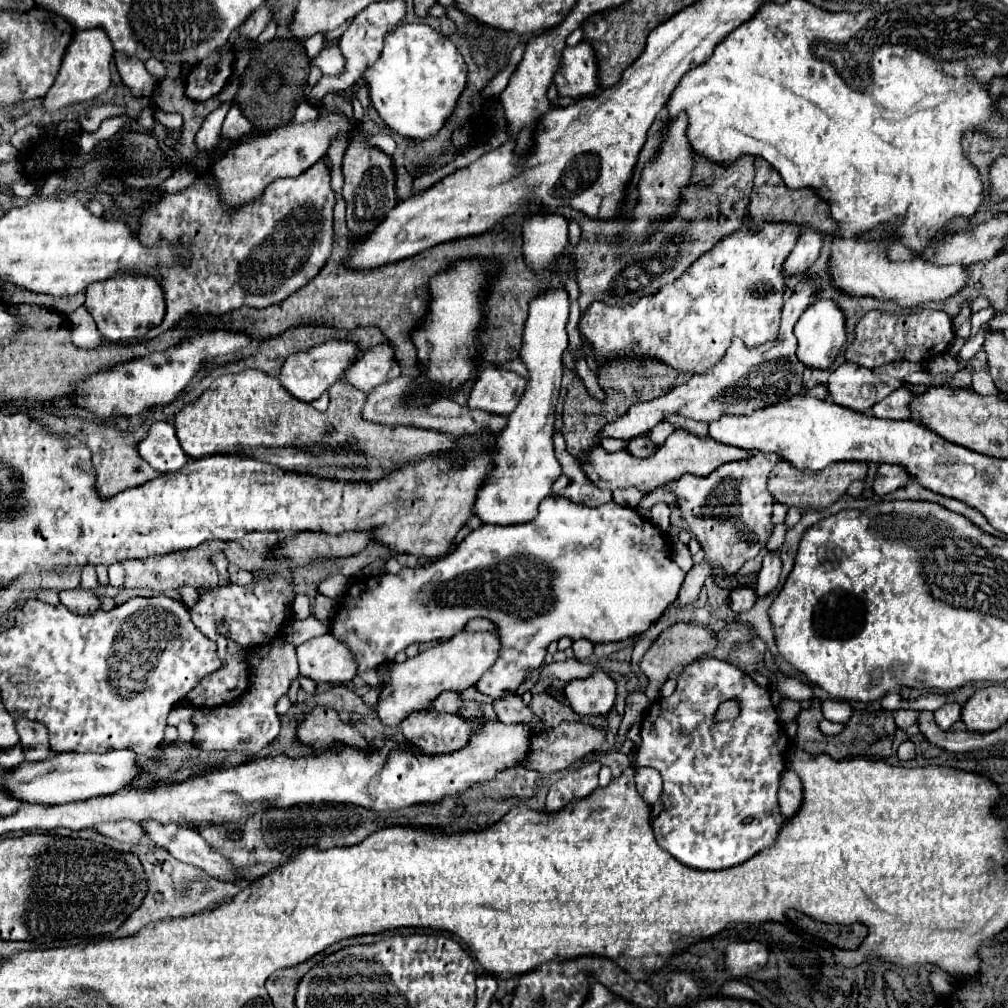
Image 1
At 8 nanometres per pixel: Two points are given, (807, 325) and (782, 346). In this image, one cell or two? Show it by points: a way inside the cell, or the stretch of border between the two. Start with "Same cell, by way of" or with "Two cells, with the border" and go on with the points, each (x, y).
Two cells, with the border (807, 367), (797, 355), (798, 341), (794, 334), (794, 326), (800, 319), (800, 316), (806, 311), (806, 308), (819, 300)

